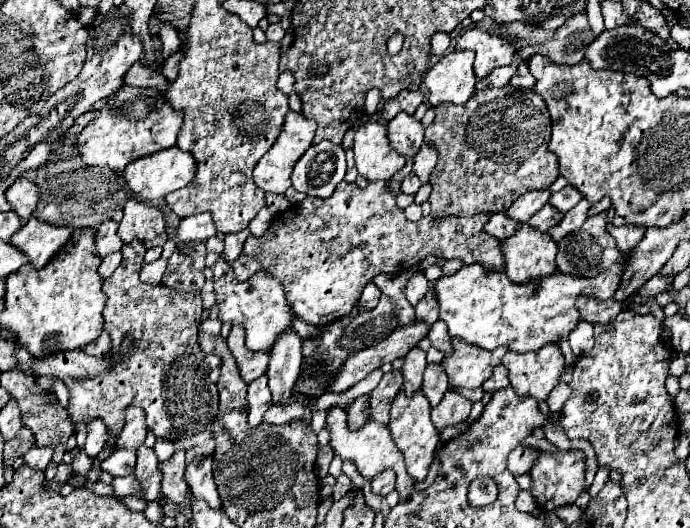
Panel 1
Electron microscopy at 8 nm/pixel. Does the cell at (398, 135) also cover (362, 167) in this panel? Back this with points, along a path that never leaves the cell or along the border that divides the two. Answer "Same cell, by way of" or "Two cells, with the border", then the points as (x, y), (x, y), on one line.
Two cells, with the border (386, 126), (386, 137), (388, 138), (391, 148), (393, 148), (393, 150), (396, 150), (399, 154), (402, 154), (404, 157), (406, 157)

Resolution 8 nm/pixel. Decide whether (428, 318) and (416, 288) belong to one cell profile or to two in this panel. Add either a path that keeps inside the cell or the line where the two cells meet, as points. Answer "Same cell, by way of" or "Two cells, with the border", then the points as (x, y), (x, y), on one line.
Two cells, with the border (414, 307), (427, 295), (428, 291), (431, 291)

